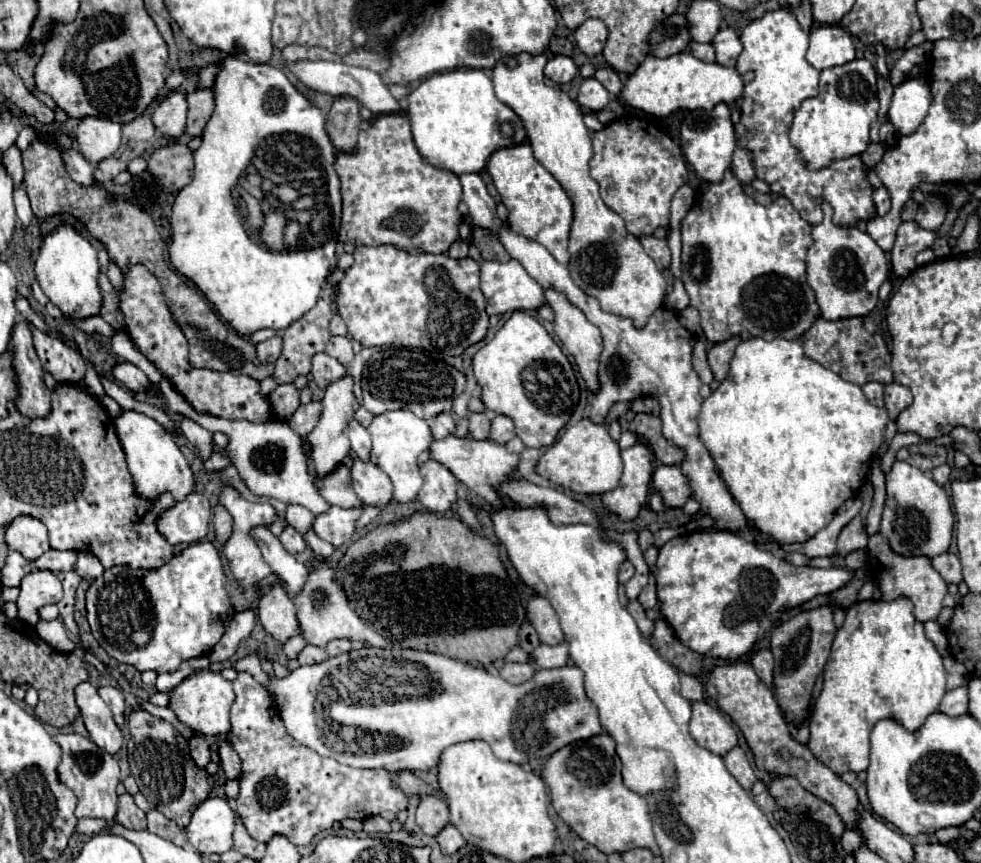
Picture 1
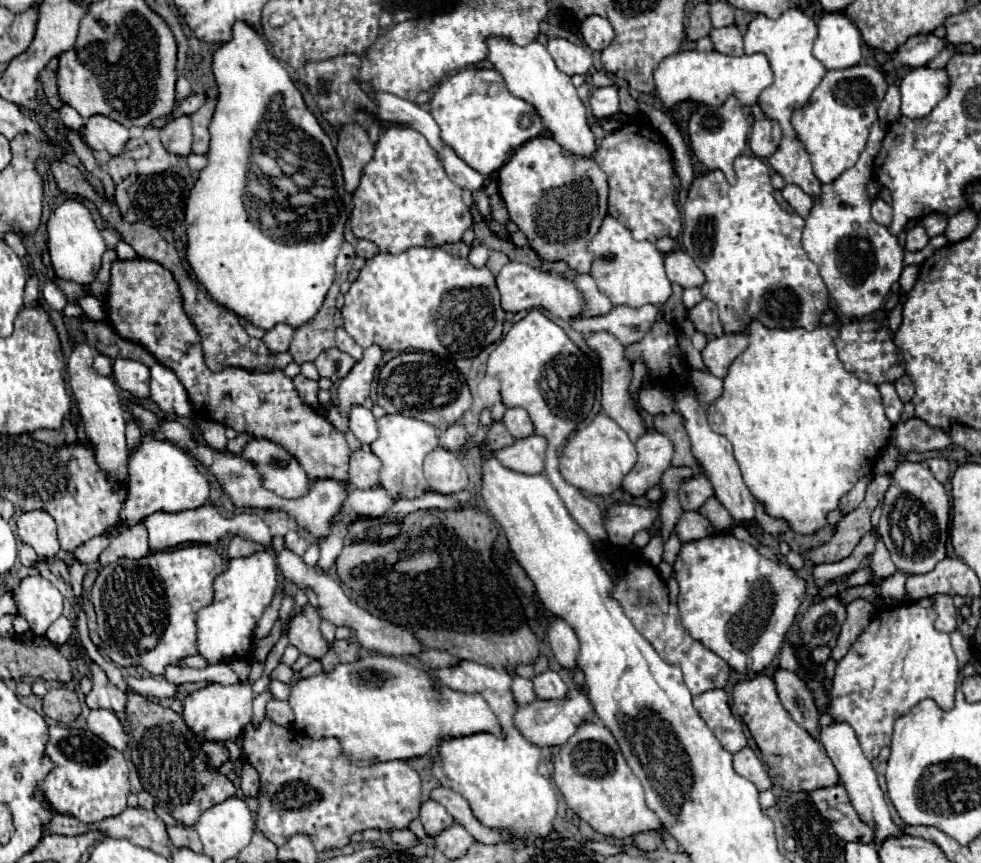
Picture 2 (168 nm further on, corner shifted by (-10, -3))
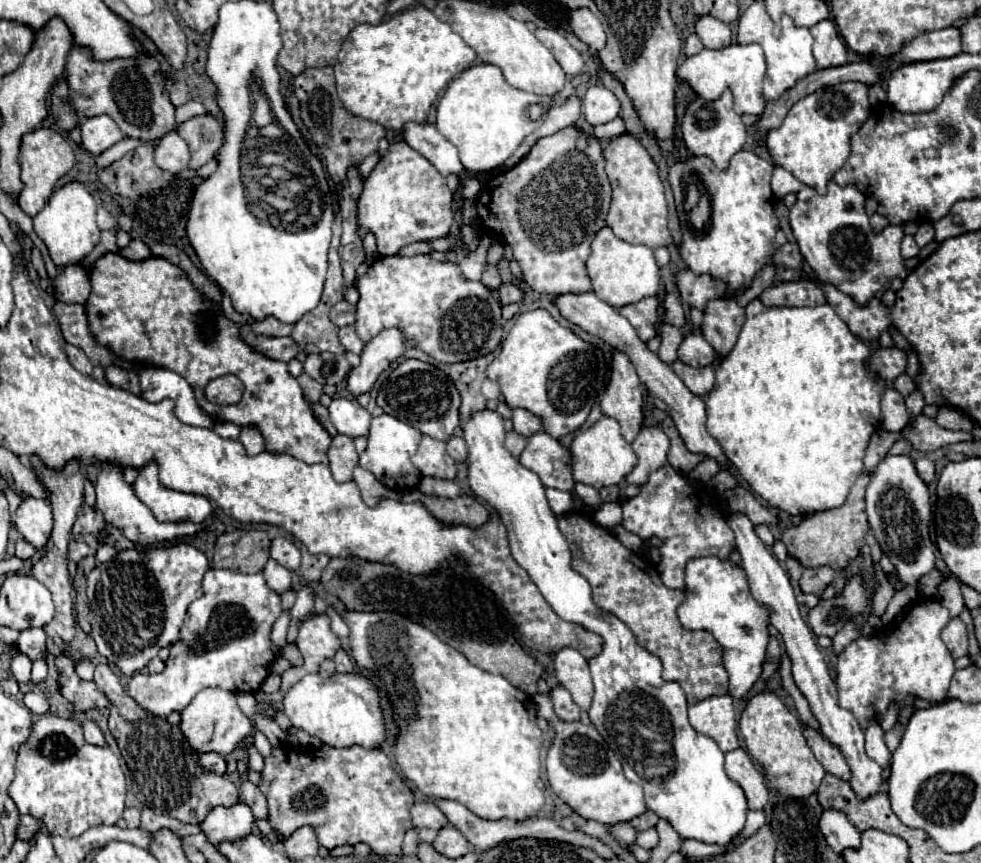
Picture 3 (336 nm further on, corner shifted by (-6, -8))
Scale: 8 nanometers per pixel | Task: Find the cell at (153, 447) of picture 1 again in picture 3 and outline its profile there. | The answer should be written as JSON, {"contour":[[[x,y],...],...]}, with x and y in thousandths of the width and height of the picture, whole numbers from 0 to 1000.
{"contour":[[[149,537],[141,543],[137,571],[155,592],[161,604],[198,604],[206,606],[216,594],[214,578],[208,574],[190,574],[163,562],[161,539]]]}

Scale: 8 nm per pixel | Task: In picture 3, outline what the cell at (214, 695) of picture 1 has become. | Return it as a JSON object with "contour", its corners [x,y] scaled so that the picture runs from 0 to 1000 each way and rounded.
{"contour":[[[206,798],[194,812],[194,817],[186,824],[183,845],[190,852],[190,856],[196,863],[196,868],[200,868],[202,873],[218,870],[218,873],[230,875],[236,868],[241,868],[247,861],[249,854],[253,854],[257,849],[257,838],[247,826],[247,822],[243,819],[241,805],[236,801],[228,801],[228,798]]]}

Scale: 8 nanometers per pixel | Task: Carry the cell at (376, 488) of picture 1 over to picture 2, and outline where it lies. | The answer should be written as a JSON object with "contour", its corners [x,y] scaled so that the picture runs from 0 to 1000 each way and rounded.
{"contour":[[[363,521],[357,526],[357,542],[355,542],[355,556],[357,563],[363,565],[379,565],[383,563],[385,556],[385,545],[387,545],[387,533],[379,524]]]}

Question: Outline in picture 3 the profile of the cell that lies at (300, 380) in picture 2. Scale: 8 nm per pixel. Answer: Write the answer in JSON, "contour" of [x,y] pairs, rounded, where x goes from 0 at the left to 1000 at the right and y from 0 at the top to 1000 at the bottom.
{"contour":[[[308,432],[308,435],[304,437],[304,444],[306,444],[308,453],[310,453],[312,465],[314,465],[316,469],[320,469],[320,467],[326,462],[326,458],[328,458],[328,446],[322,444],[318,437],[314,437],[312,432]]]}

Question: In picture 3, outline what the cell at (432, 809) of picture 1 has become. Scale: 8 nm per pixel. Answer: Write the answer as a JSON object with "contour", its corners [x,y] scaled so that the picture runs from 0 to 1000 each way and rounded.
{"contour":[[[422,930],[420,940],[422,958],[436,958],[436,961],[451,961],[457,956],[455,944],[442,930]]]}

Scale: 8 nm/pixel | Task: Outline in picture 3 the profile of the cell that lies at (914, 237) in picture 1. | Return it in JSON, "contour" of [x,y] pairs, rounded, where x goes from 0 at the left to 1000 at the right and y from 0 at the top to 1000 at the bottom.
{"contour":[[[924,272],[922,279],[919,279],[919,298],[922,300],[928,300],[928,298],[934,298],[938,293],[938,286],[934,284],[932,275],[930,272]]]}

